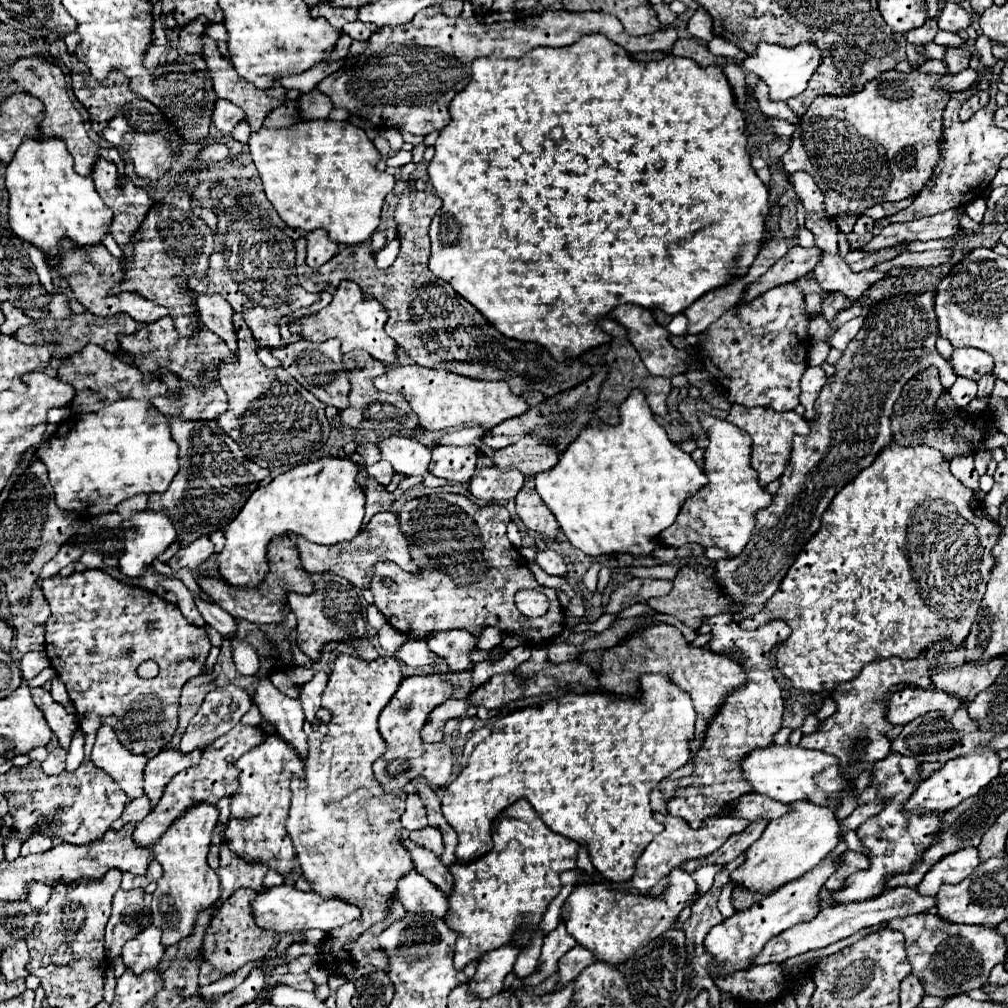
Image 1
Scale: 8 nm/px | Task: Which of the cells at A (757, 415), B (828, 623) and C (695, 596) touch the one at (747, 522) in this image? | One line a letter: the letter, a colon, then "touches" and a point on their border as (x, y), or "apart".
A: touches (750, 452)
B: apart
C: apart

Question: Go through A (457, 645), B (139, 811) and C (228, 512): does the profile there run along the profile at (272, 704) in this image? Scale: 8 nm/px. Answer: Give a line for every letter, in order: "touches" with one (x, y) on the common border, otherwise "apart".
A: apart
B: apart
C: apart

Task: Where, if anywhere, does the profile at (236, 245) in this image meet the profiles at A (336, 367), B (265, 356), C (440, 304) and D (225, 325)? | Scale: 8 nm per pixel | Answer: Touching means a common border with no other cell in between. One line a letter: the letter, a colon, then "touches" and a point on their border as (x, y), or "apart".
A: touches (278, 346)
B: touches (263, 346)
C: touches (296, 269)
D: touches (221, 296)

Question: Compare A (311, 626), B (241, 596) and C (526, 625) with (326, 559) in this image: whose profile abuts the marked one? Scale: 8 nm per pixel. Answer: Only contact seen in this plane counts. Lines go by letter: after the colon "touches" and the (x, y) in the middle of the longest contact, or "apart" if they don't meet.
A: touches (341, 576)
B: touches (299, 557)
C: touches (392, 560)

